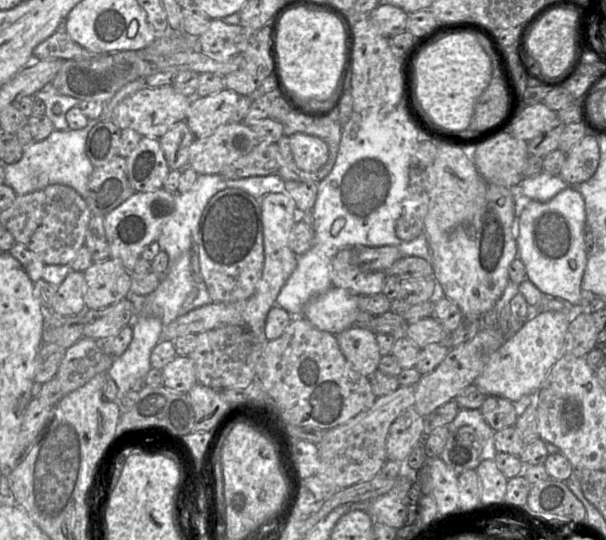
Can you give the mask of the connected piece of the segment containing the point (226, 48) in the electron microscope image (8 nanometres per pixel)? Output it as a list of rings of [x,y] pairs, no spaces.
[[[212,19],[204,33],[198,36],[199,49],[214,58],[228,58],[243,52],[255,32],[240,24],[227,24]]]

